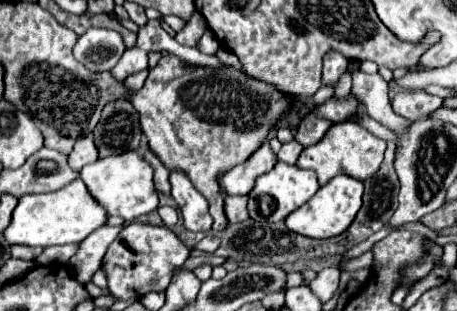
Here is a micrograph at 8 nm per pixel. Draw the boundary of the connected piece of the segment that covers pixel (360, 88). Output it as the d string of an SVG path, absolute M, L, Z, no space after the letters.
M362 71L352 73L352 93L360 97L360 103L366 107L366 113L382 123L384 127L402 133L410 125L408 119L398 117L392 111L390 99L388 99L388 83L376 73L376 75L366 75Z

